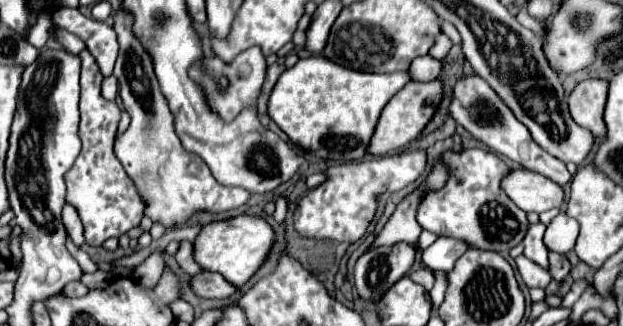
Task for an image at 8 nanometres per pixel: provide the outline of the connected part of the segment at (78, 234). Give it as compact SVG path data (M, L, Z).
M69 204L63 206L63 224L65 224L67 234L69 234L69 238L73 240L73 244L75 244L75 246L81 246L81 244L85 242L85 240L83 240L83 224L81 224L79 214L77 214Z

